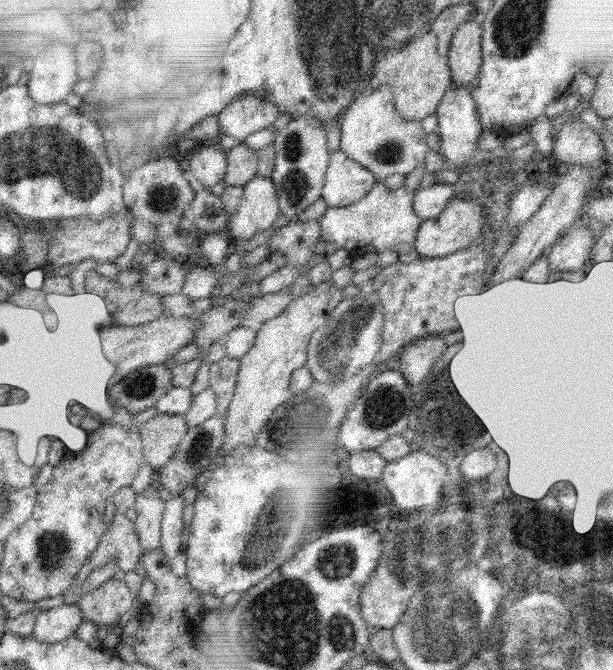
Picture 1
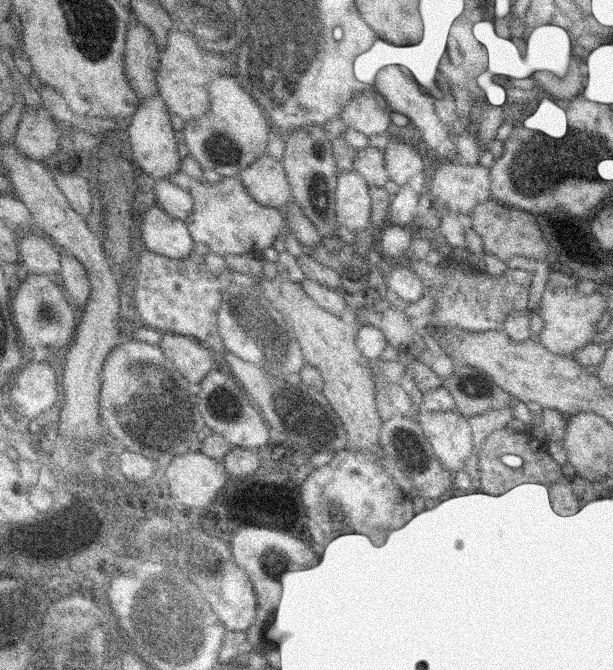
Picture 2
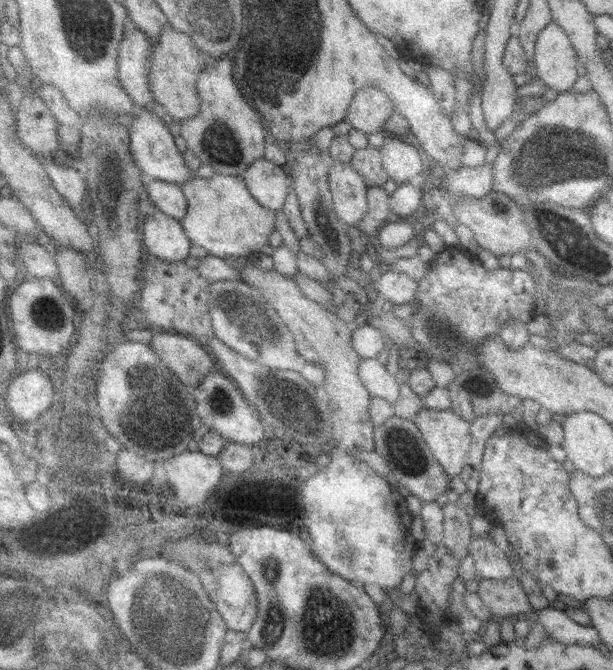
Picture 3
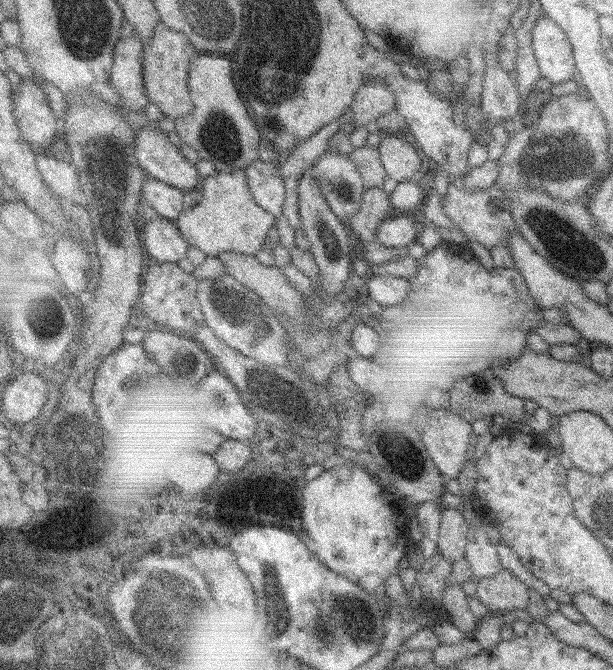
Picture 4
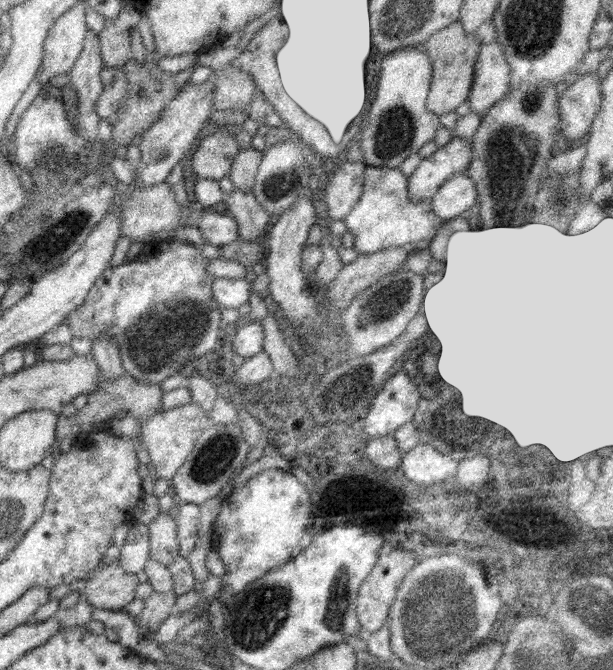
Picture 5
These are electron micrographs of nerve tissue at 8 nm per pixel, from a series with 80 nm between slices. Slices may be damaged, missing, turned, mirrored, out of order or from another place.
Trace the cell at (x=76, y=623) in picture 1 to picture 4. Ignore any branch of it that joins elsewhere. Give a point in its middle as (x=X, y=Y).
(x=584, y=635)

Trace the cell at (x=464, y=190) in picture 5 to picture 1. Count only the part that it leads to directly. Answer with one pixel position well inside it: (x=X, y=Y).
(x=427, y=202)

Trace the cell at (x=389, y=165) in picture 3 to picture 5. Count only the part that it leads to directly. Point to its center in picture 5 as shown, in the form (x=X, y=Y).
(x=212, y=158)

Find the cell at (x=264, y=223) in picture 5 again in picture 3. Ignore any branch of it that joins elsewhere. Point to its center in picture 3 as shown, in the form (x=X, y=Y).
(x=379, y=205)

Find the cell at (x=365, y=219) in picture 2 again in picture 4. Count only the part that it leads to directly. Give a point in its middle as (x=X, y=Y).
(x=342, y=184)

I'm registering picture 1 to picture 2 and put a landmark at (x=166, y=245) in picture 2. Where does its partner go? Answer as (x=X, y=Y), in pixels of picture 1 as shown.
(x=446, y=245)

